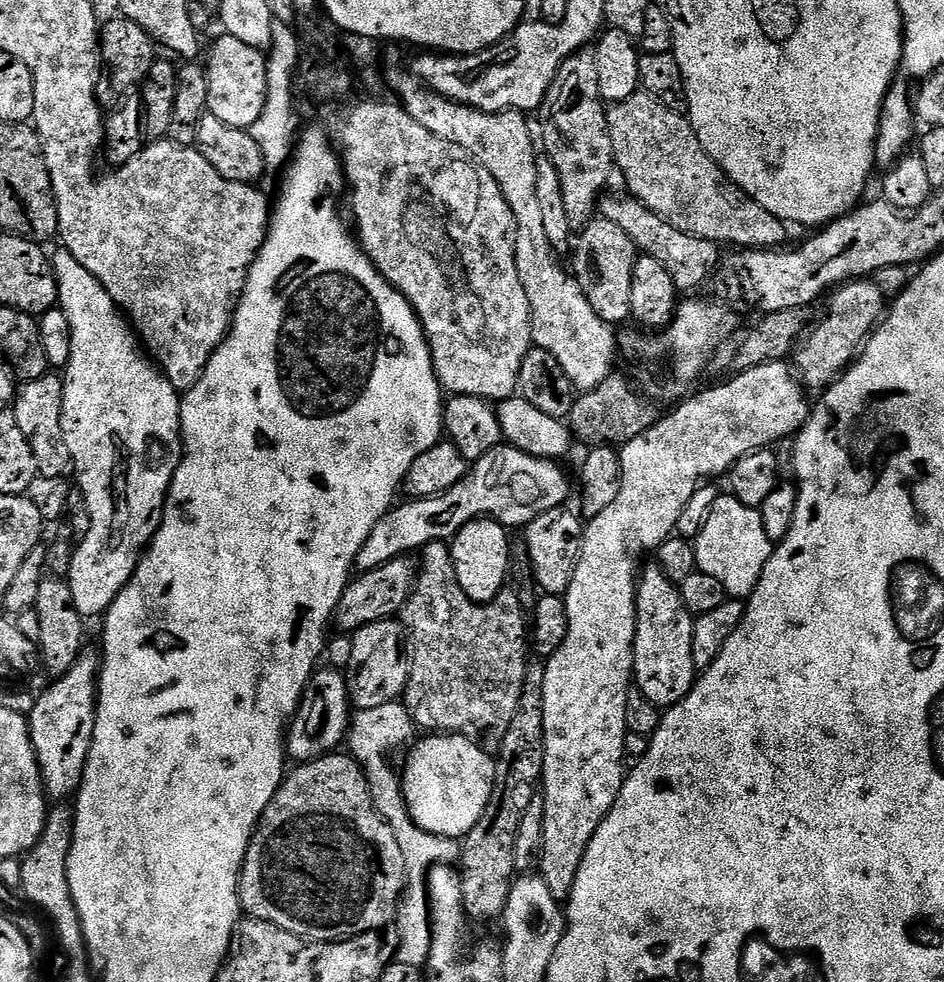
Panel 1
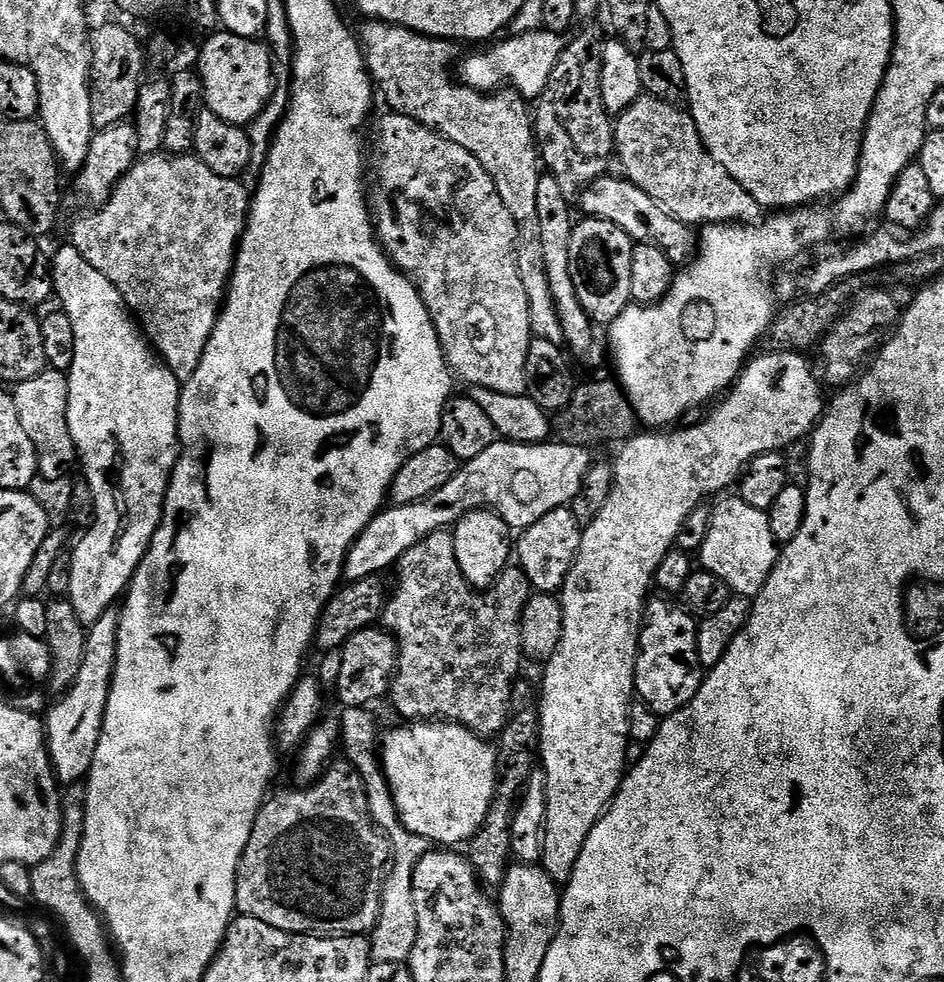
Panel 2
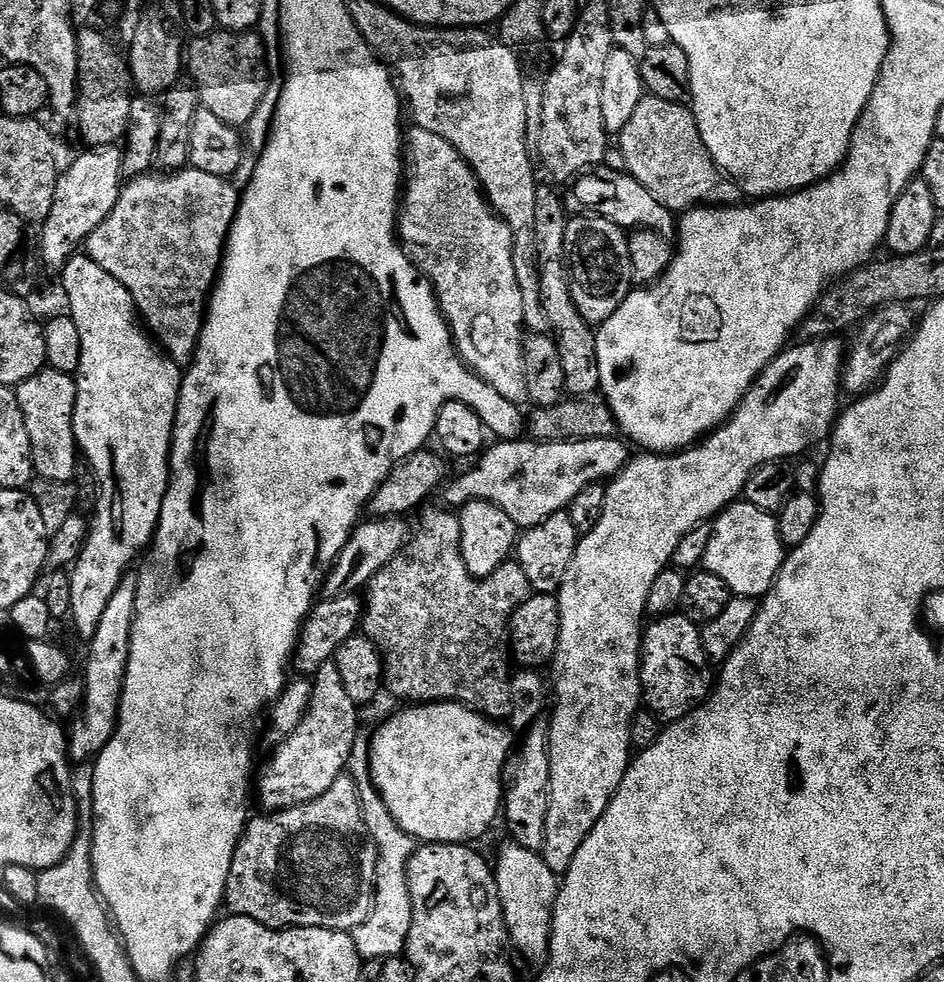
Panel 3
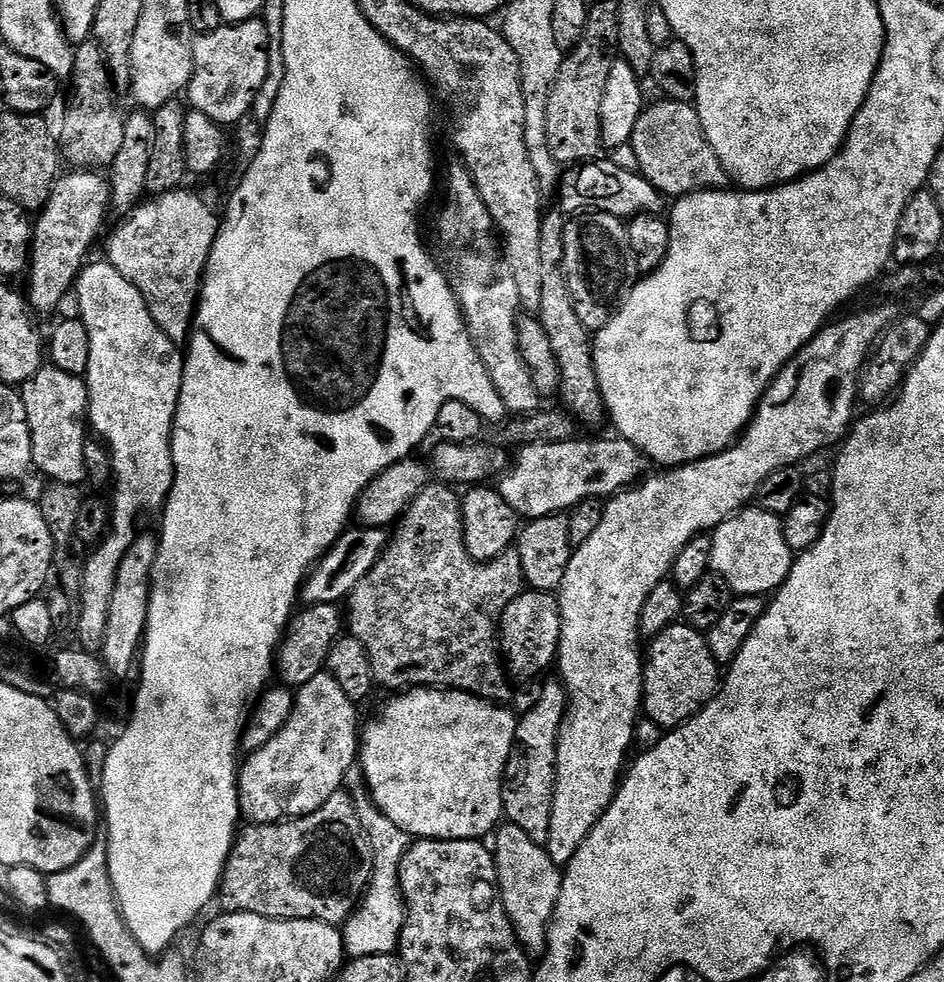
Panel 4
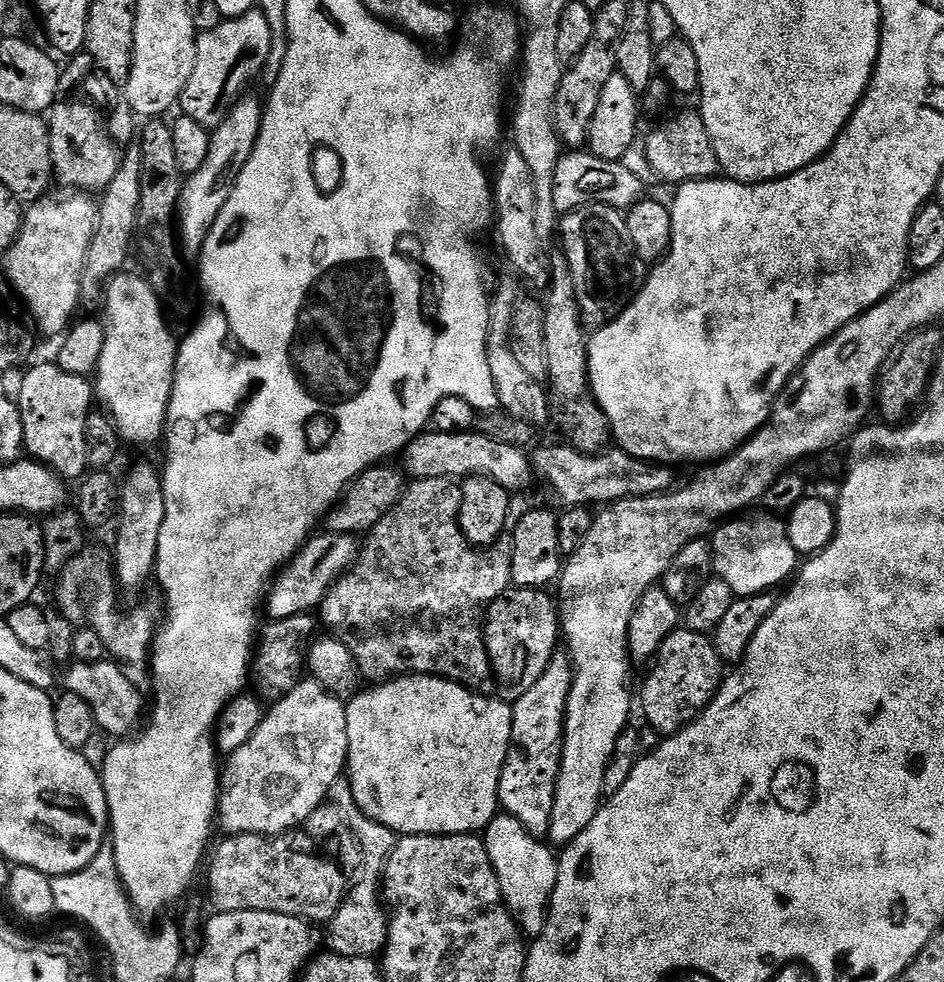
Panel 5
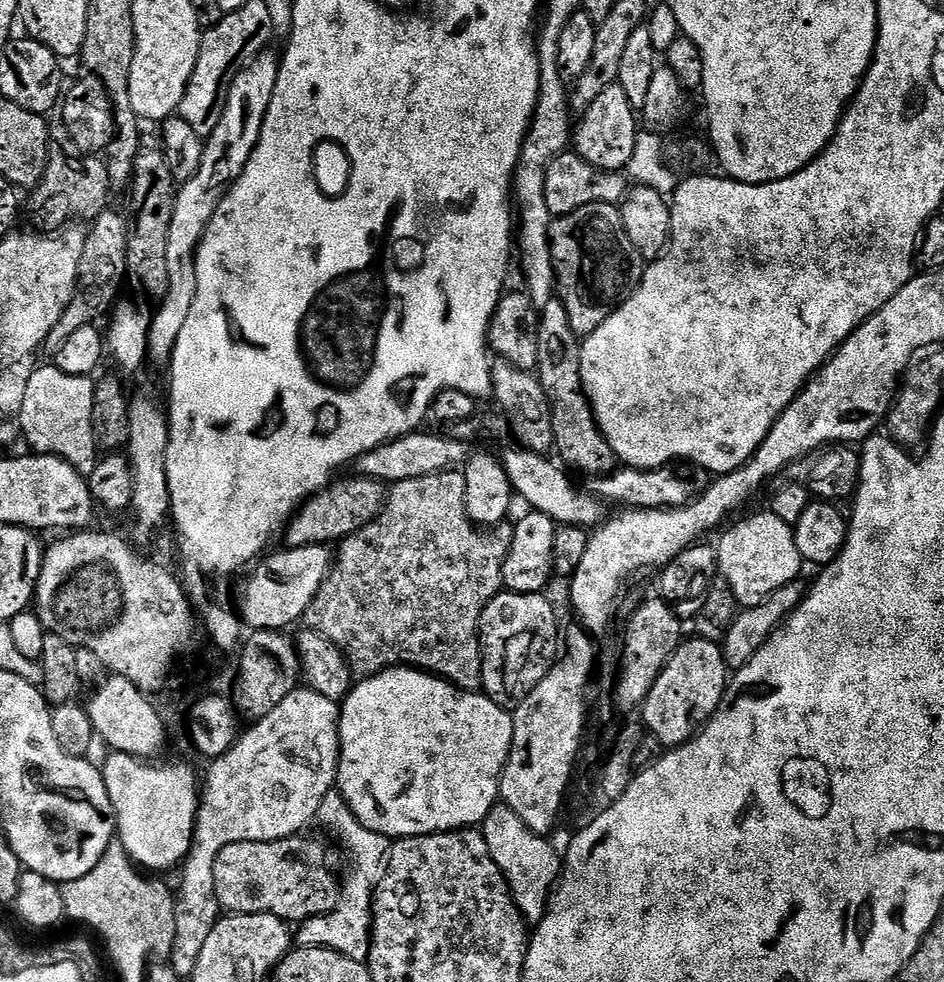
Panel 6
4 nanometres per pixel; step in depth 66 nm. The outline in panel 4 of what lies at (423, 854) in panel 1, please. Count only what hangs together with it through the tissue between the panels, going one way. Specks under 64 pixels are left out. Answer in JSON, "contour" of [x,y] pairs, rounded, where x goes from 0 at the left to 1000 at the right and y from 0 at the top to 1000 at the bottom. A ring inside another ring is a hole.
{"contour":[[[380,777],[373,778],[371,784],[367,784],[363,805],[373,813],[377,832],[388,848],[392,872],[395,872],[395,876],[392,876],[390,903],[387,904],[376,929],[362,942],[364,968],[373,976],[415,974],[424,964],[424,952],[430,932],[428,911],[424,908],[424,875],[432,868],[434,852],[431,847],[417,841],[417,837],[413,837],[413,833],[409,833],[403,822],[394,816],[390,810],[390,797],[386,794],[386,785]]]}

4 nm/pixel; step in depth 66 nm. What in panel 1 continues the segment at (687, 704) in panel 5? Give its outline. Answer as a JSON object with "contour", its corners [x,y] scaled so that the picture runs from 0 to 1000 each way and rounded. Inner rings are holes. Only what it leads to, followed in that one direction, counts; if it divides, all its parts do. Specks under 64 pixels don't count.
{"contour":[[[698,576],[683,577],[674,597],[674,645],[669,655],[669,687],[677,708],[695,722],[714,720],[737,698],[735,678],[735,629],[727,621],[717,596],[706,589]]]}

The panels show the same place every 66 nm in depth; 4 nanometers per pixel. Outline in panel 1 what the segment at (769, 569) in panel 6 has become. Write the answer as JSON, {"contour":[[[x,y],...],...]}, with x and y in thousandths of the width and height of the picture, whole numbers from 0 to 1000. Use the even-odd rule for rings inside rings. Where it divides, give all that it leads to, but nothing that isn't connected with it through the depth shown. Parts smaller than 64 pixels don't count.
{"contour":[[[763,503],[752,515],[752,527],[748,527],[748,536],[744,536],[737,546],[735,557],[740,581],[765,593],[772,608],[791,609],[803,597],[807,580],[811,580],[811,572],[818,567],[820,552],[811,544],[811,536],[807,536],[804,517],[796,517],[782,511],[778,504]]]}

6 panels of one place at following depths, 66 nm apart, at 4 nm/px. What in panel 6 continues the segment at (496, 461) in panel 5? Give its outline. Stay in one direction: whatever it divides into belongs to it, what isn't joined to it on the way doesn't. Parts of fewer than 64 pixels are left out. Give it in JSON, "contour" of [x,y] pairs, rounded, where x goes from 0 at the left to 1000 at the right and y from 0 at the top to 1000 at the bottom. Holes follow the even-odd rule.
{"contour":[[[449,439],[431,440],[429,444],[424,444],[421,448],[414,448],[388,462],[383,462],[380,468],[376,469],[376,480],[380,484],[390,485],[393,489],[400,489],[408,495],[414,495],[434,487],[472,481],[480,475],[490,474],[495,469],[498,463],[495,451],[469,442],[461,444],[458,440]],[[541,454],[532,460],[532,469],[536,483],[542,492],[542,500],[559,512],[566,521],[573,521],[588,530],[590,535],[607,534],[627,540],[640,533],[642,529],[641,510],[626,500],[610,497],[607,486],[592,471],[581,469],[579,463],[563,460],[559,456]]]}

